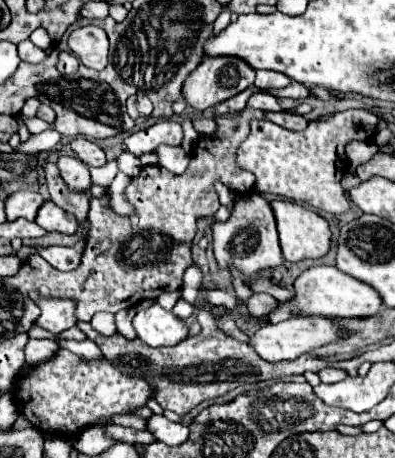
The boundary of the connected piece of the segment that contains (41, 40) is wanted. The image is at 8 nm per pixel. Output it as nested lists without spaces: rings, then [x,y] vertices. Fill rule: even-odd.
[[[35,29],[35,31],[31,33],[31,37],[29,37],[29,39],[31,39],[39,49],[45,49],[45,51],[53,45],[53,41],[49,39],[49,35],[47,35],[47,31],[45,31],[45,29]]]

